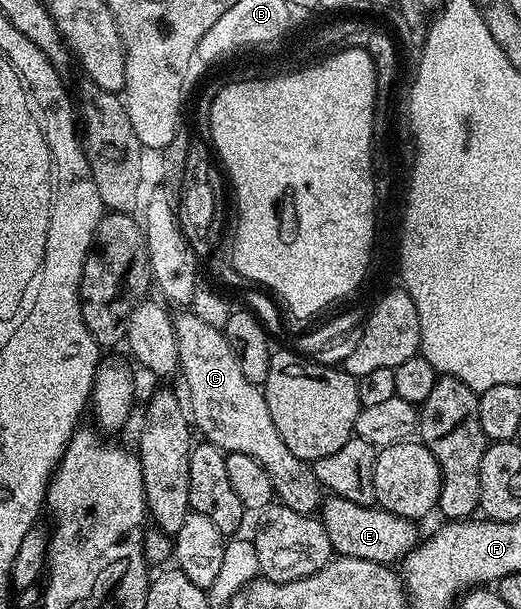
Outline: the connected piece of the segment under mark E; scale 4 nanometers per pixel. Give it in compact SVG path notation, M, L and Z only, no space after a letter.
M334 495L324 496L321 520L331 548L338 556L369 559L385 566L402 562L407 552L421 540L420 526L407 517L398 517L375 505L358 505Z

